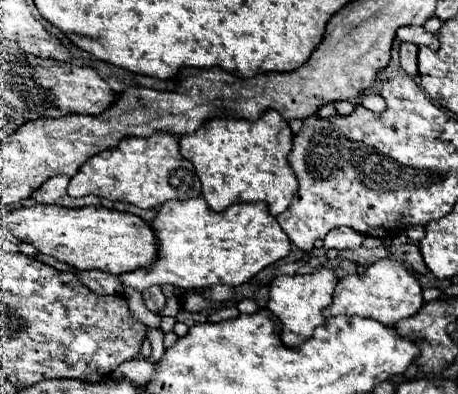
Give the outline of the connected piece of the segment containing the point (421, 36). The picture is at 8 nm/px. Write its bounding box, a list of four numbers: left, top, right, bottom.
[396,25,438,49]

